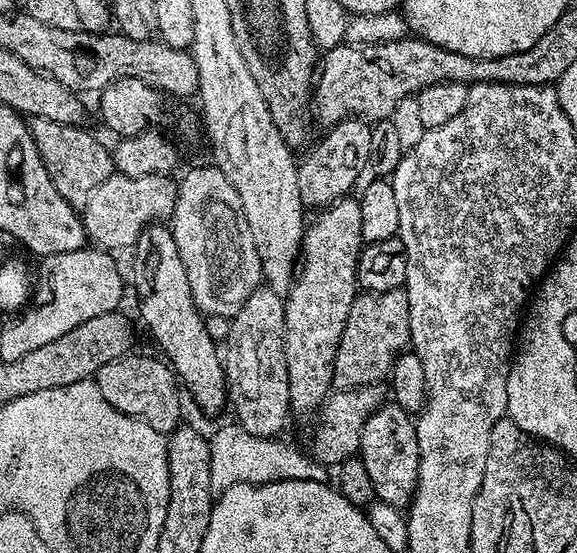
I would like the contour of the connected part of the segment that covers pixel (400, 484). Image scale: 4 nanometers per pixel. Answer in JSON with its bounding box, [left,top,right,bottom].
[359,403,418,511]

